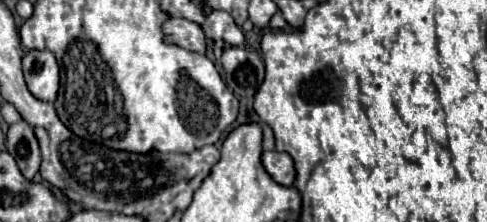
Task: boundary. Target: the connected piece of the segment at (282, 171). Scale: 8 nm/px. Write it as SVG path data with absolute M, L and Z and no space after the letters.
M263 152L263 166L271 174L271 178L283 186L291 186L295 178L293 162L287 154L281 152Z

